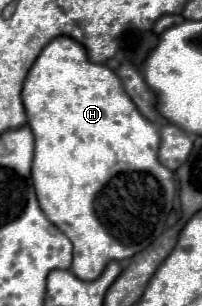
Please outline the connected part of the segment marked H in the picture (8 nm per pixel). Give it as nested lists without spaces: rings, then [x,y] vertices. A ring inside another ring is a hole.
[[[58,36],[52,42],[48,42],[44,46],[44,50],[40,52],[40,56],[36,58],[34,66],[30,68],[24,88],[22,88],[22,102],[28,114],[28,124],[34,132],[34,140],[36,140],[36,150],[34,150],[34,162],[32,162],[32,180],[34,180],[34,188],[36,188],[36,196],[40,202],[42,212],[46,214],[46,218],[58,226],[72,242],[74,246],[74,258],[72,258],[72,272],[80,278],[80,280],[96,280],[102,270],[108,266],[108,262],[112,260],[126,260],[138,252],[142,252],[152,240],[156,240],[164,228],[166,228],[166,214],[172,208],[174,202],[174,194],[176,194],[176,184],[174,184],[174,174],[172,170],[164,168],[158,162],[158,144],[160,144],[160,134],[158,134],[158,126],[152,124],[150,120],[146,120],[144,116],[140,116],[138,108],[132,104],[130,96],[124,92],[124,86],[120,82],[120,78],[104,64],[96,64],[90,62],[86,48],[76,42],[70,36]]]

